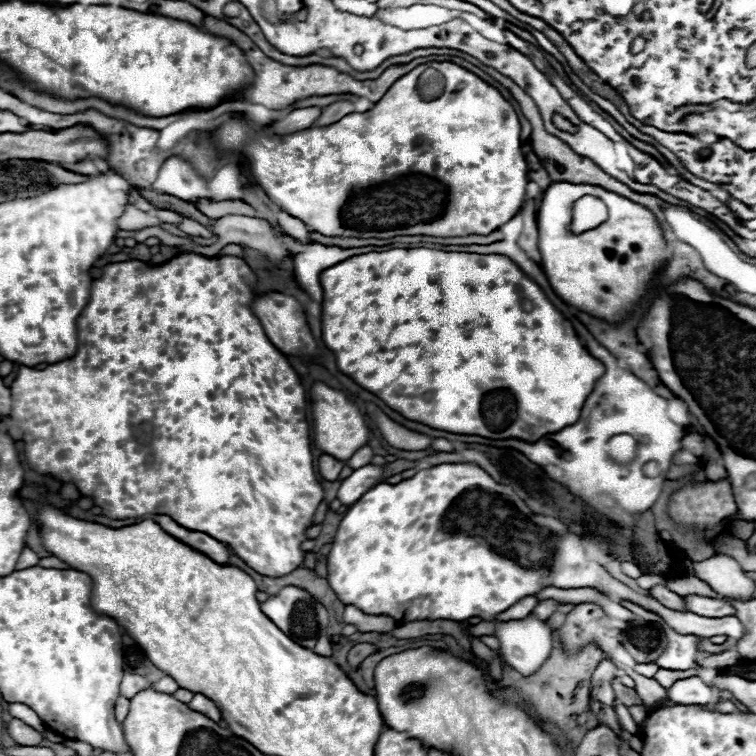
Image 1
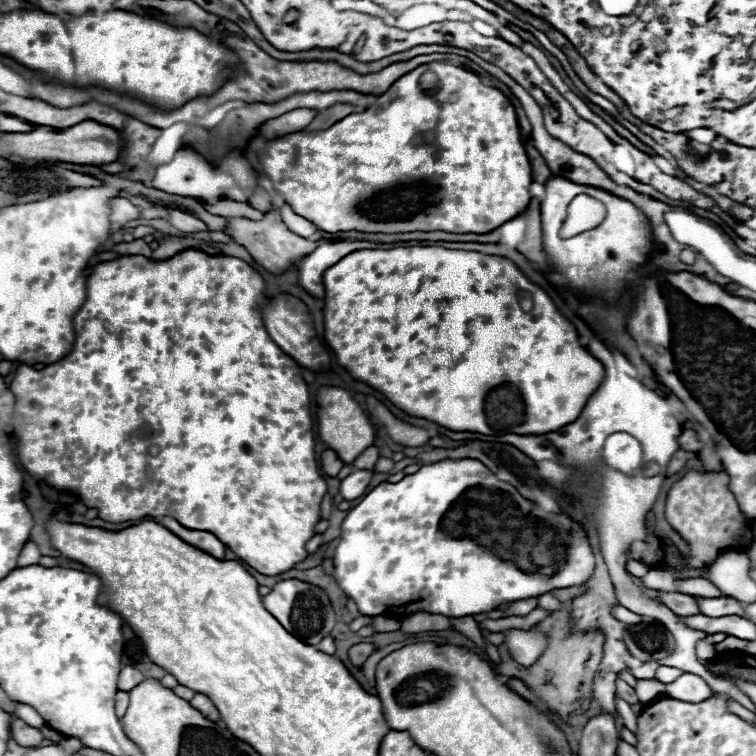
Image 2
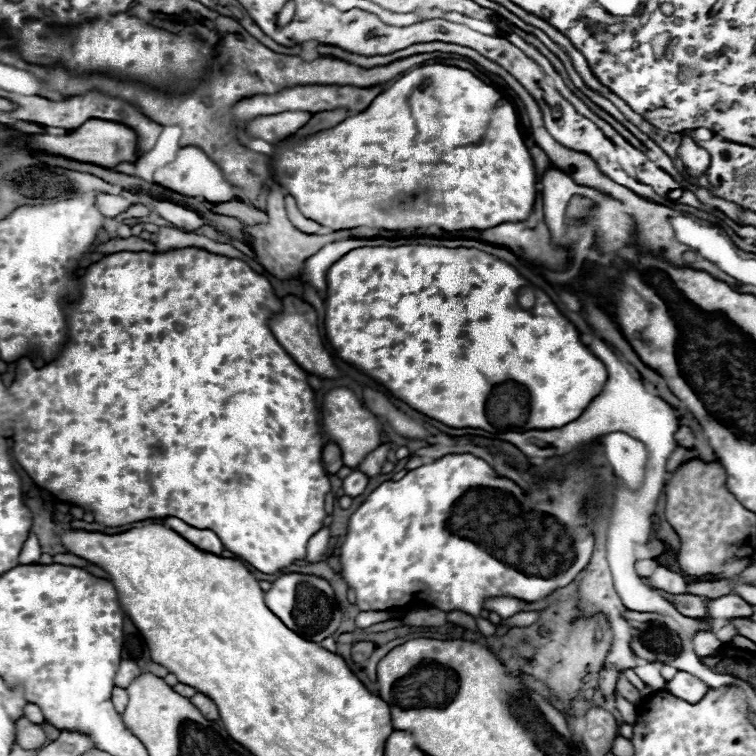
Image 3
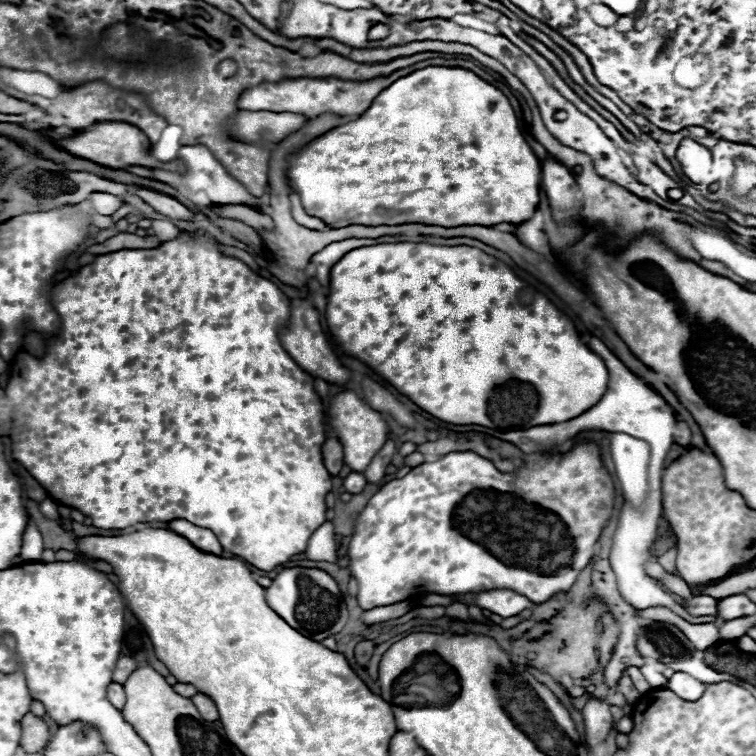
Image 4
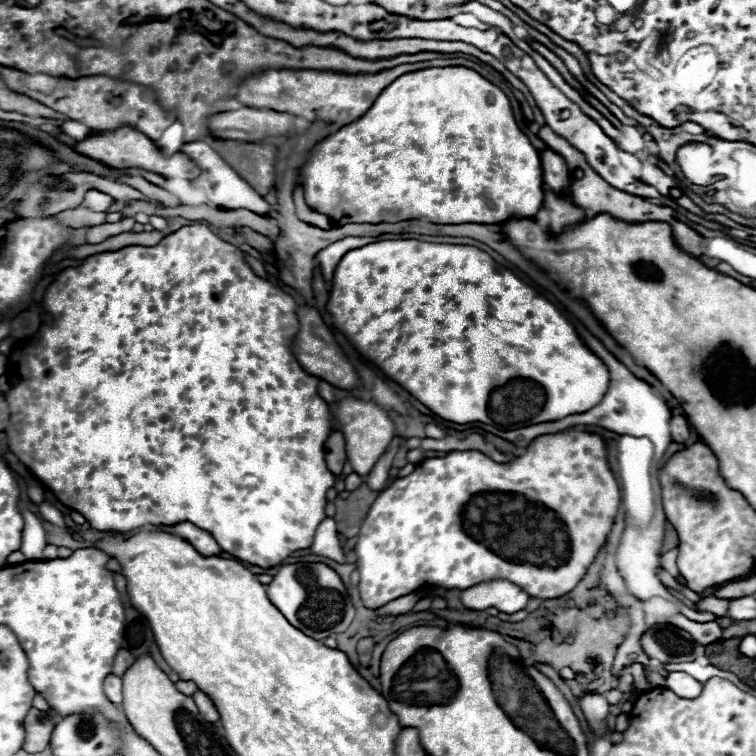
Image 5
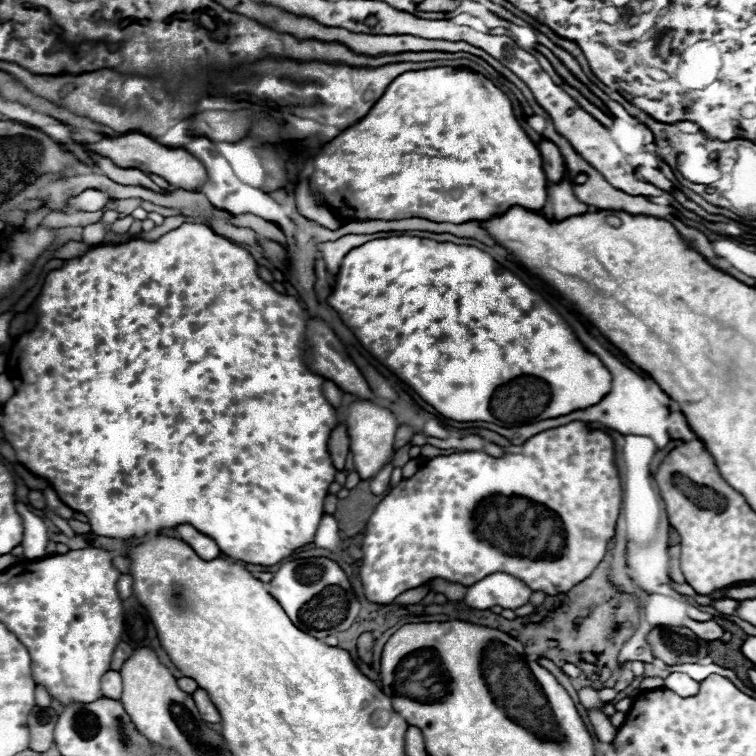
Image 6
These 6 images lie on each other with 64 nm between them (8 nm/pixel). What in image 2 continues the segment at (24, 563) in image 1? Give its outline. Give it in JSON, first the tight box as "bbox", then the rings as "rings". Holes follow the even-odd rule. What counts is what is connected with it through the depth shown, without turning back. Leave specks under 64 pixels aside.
{"bbox":[18,540,42,568],"rings":[[[28,540],[28,542],[26,542],[26,546],[22,548],[20,556],[18,556],[18,566],[22,568],[22,566],[32,566],[32,564],[38,564],[40,556],[42,556],[42,554],[40,554],[38,546],[36,546],[32,540]]]}

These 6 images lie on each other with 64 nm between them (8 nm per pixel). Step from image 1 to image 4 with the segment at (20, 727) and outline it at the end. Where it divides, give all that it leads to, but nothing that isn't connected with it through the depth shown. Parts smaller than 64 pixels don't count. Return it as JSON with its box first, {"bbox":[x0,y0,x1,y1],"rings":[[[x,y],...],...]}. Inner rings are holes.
{"bbox":[20,712,50,754],"rings":[[[32,712],[26,714],[26,718],[22,718],[22,742],[20,746],[34,754],[34,752],[40,752],[48,746],[48,740],[50,740],[50,730],[48,730],[48,724],[44,722],[44,718],[38,718],[34,716]]]}

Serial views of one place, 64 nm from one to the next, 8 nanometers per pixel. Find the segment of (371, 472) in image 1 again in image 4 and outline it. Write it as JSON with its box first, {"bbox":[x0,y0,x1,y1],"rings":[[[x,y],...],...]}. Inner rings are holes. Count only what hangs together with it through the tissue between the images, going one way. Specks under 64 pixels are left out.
{"bbox":[344,472,366,494],"rings":[[[352,472],[352,474],[348,474],[348,476],[344,478],[344,488],[346,488],[346,492],[350,492],[350,494],[362,492],[364,486],[366,486],[366,478],[364,478],[364,474],[360,474],[360,472]]]}

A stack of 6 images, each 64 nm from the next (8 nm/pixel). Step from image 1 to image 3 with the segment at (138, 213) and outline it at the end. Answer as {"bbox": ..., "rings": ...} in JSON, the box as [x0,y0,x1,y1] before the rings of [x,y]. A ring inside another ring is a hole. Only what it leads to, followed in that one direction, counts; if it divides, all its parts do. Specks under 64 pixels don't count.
{"bbox":[96,194,130,218],"rings":[[[98,194],[96,196],[96,206],[98,210],[108,216],[108,218],[116,218],[122,210],[126,210],[130,206],[128,200],[124,200],[122,196],[112,196],[112,194]]]}

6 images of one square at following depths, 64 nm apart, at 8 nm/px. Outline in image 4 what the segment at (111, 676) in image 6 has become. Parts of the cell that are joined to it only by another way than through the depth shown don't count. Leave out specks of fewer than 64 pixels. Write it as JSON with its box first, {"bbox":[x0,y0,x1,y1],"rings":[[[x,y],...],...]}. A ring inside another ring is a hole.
{"bbox":[108,682,126,710],"rings":[[[110,682],[110,684],[108,684],[108,700],[110,700],[118,710],[122,710],[122,706],[124,706],[124,702],[126,702],[124,686],[118,684],[118,682]]]}

